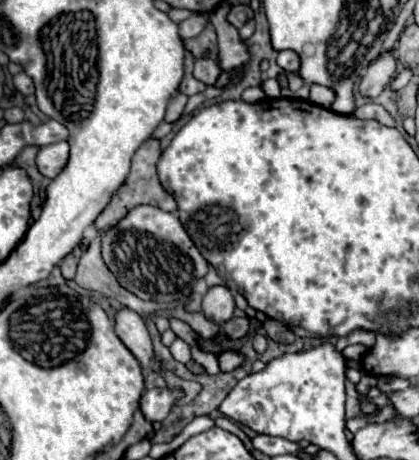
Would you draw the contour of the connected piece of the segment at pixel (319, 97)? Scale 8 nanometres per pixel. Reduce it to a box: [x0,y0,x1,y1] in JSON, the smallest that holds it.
[309,85,335,109]

